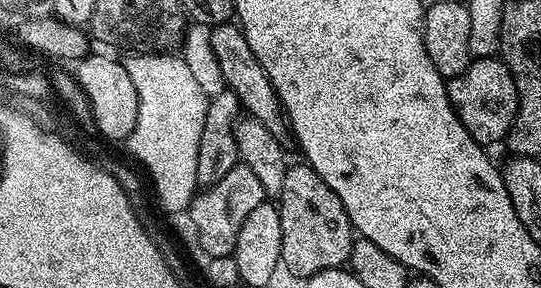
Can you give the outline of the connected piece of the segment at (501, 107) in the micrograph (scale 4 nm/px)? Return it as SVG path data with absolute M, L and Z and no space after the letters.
M498 56L471 59L459 76L449 77L446 93L460 122L464 122L468 134L477 144L491 146L497 140L505 141L509 137L518 109L518 91L508 66Z

